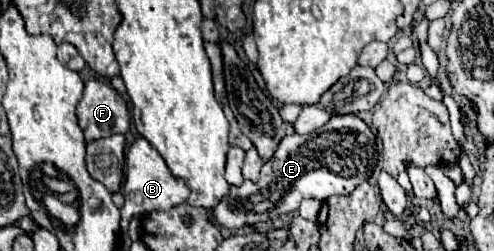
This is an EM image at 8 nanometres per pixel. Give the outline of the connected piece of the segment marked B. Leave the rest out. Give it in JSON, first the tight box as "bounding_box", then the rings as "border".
{"bounding_box":[120,138,189,232],"border":[[[137,138],[125,154],[125,182],[121,192],[125,199],[120,220],[122,232],[128,231],[131,218],[145,216],[153,210],[171,210],[173,206],[183,204],[189,198],[189,186],[185,184],[185,180],[177,180],[171,174],[161,154],[145,138]]]}

